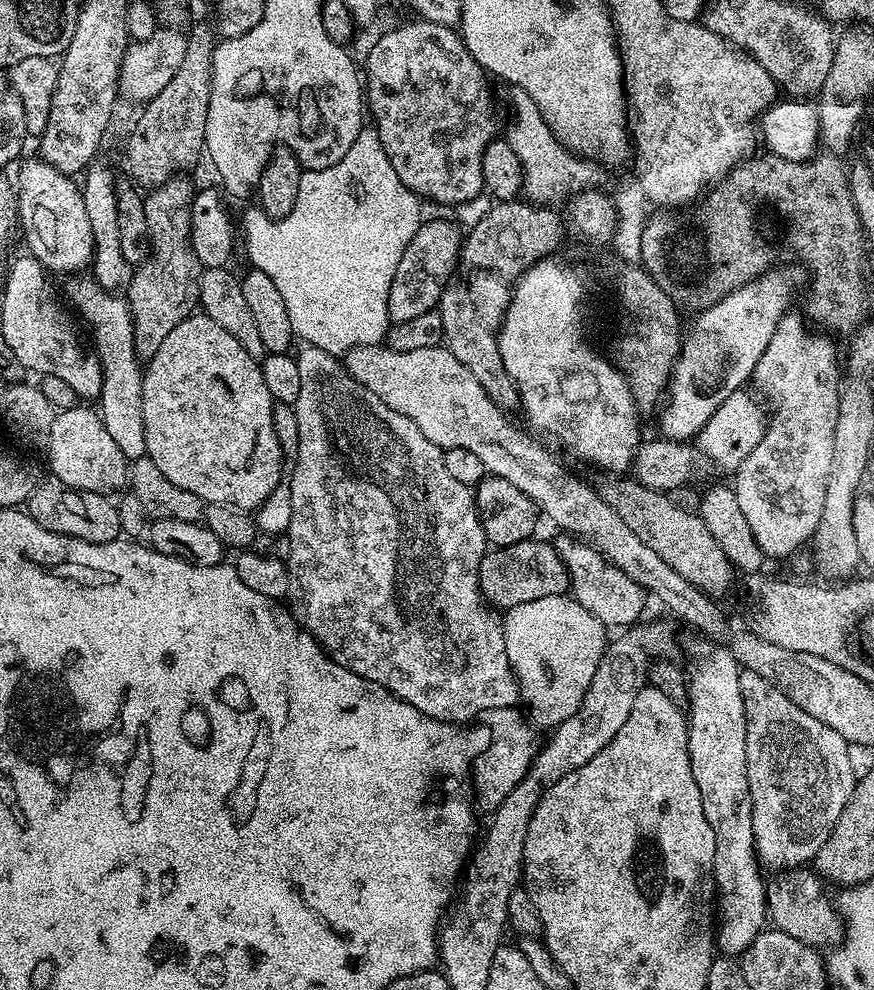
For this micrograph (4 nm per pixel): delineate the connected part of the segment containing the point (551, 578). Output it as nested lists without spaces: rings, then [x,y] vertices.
[[[529,538],[505,548],[496,548],[484,555],[480,563],[480,592],[489,605],[507,610],[522,606],[522,602],[534,602],[534,598],[562,596],[571,589],[567,567],[555,547],[549,541],[547,544],[536,539]]]

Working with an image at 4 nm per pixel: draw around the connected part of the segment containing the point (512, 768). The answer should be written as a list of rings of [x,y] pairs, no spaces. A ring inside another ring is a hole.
[[[519,707],[492,708],[483,713],[482,724],[488,730],[488,749],[481,754],[474,765],[474,800],[488,814],[495,812],[498,806],[526,778],[537,753],[542,747],[537,725],[527,715],[520,716]]]

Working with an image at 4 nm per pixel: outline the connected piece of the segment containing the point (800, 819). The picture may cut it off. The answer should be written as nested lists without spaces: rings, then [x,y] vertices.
[[[741,671],[740,685],[748,723],[746,758],[756,851],[765,865],[780,868],[776,870],[807,865],[815,861],[818,850],[826,846],[826,838],[830,838],[838,818],[842,818],[842,810],[846,810],[846,804],[856,793],[858,772],[852,769],[852,756],[848,753],[850,745],[838,731],[796,706],[778,686],[760,676],[759,671]]]

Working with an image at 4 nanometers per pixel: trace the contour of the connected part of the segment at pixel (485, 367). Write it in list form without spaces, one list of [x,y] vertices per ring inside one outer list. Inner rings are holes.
[[[449,285],[444,289],[438,311],[443,322],[446,348],[455,356],[456,361],[474,374],[497,407],[505,412],[513,412],[514,409],[517,411],[521,407],[520,390],[502,362],[499,337],[495,329],[488,325],[478,312],[471,291],[465,285]]]

